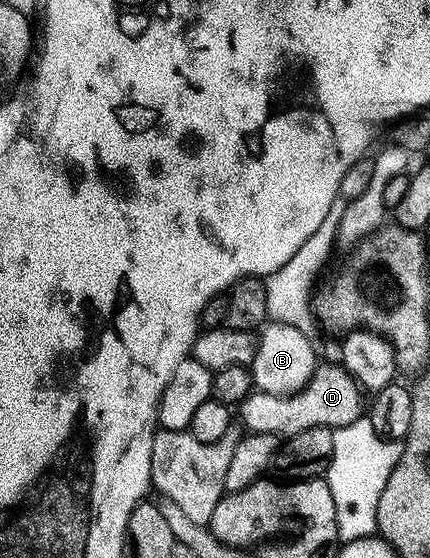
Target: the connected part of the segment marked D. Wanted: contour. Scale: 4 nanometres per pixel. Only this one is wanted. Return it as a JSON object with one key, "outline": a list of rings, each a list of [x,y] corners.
{"outline":[[[322,362],[309,382],[294,395],[272,395],[266,391],[254,390],[252,395],[239,404],[239,423],[249,433],[271,433],[278,437],[288,437],[312,427],[346,427],[351,425],[351,421],[362,418],[362,388],[357,386],[356,379],[344,367],[333,363]]]}

